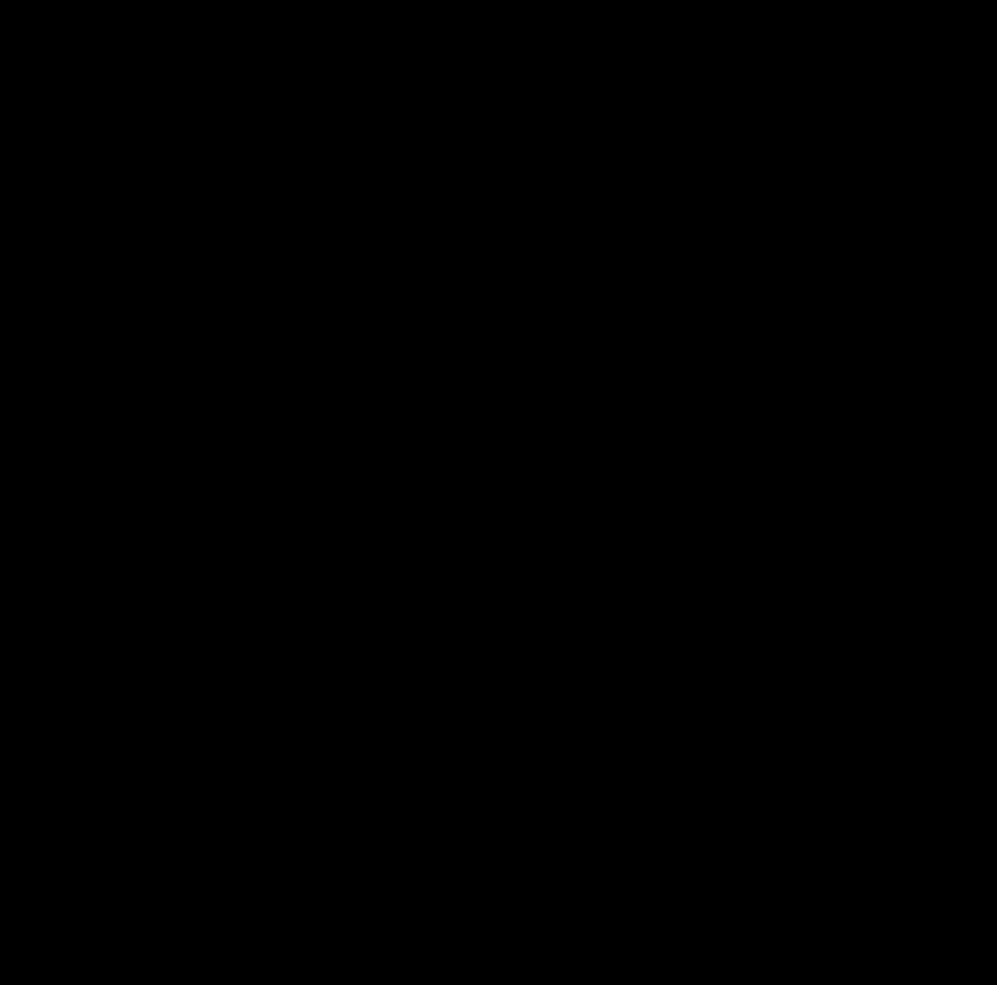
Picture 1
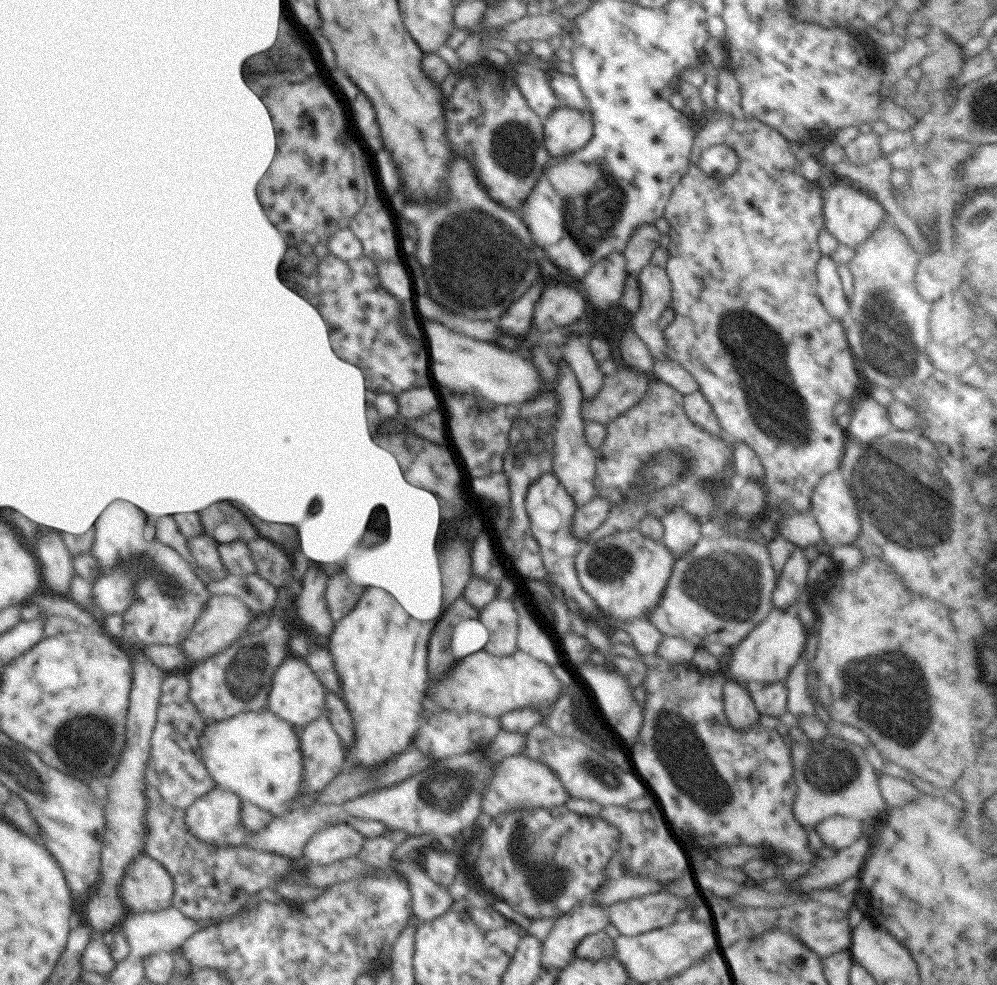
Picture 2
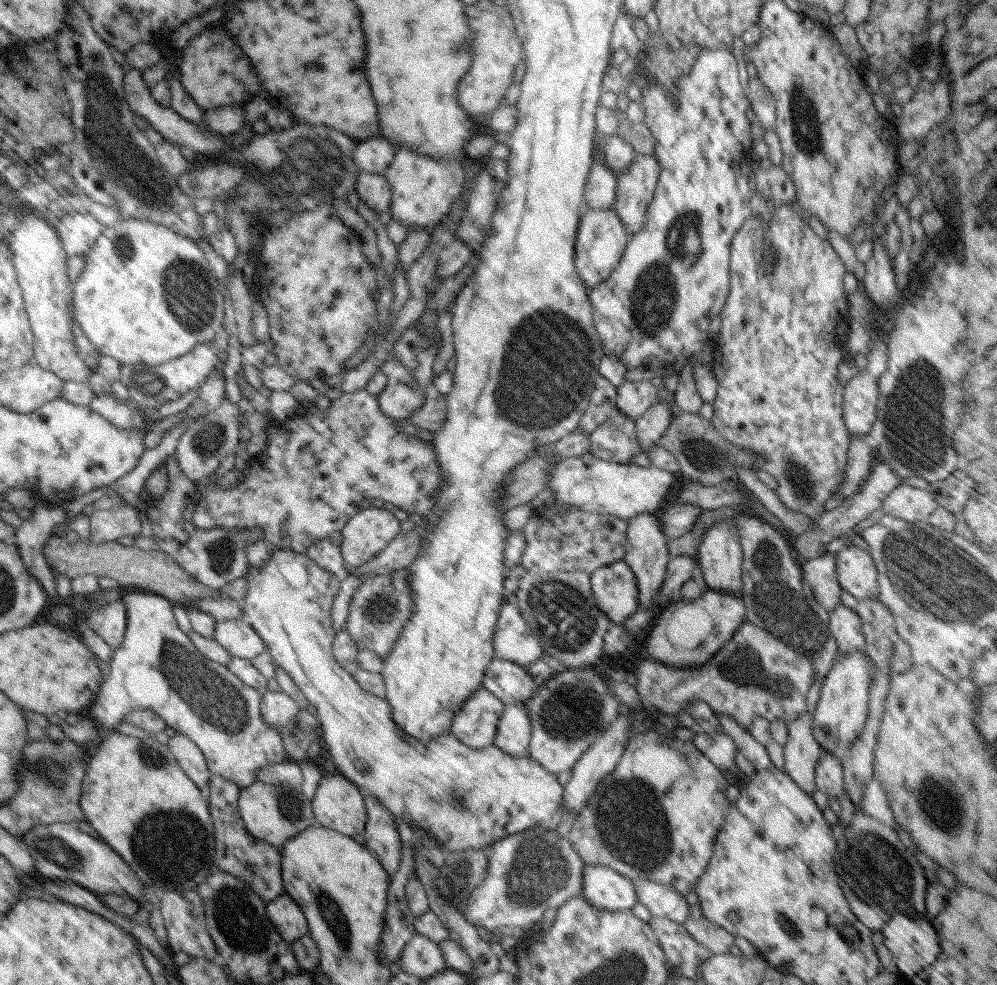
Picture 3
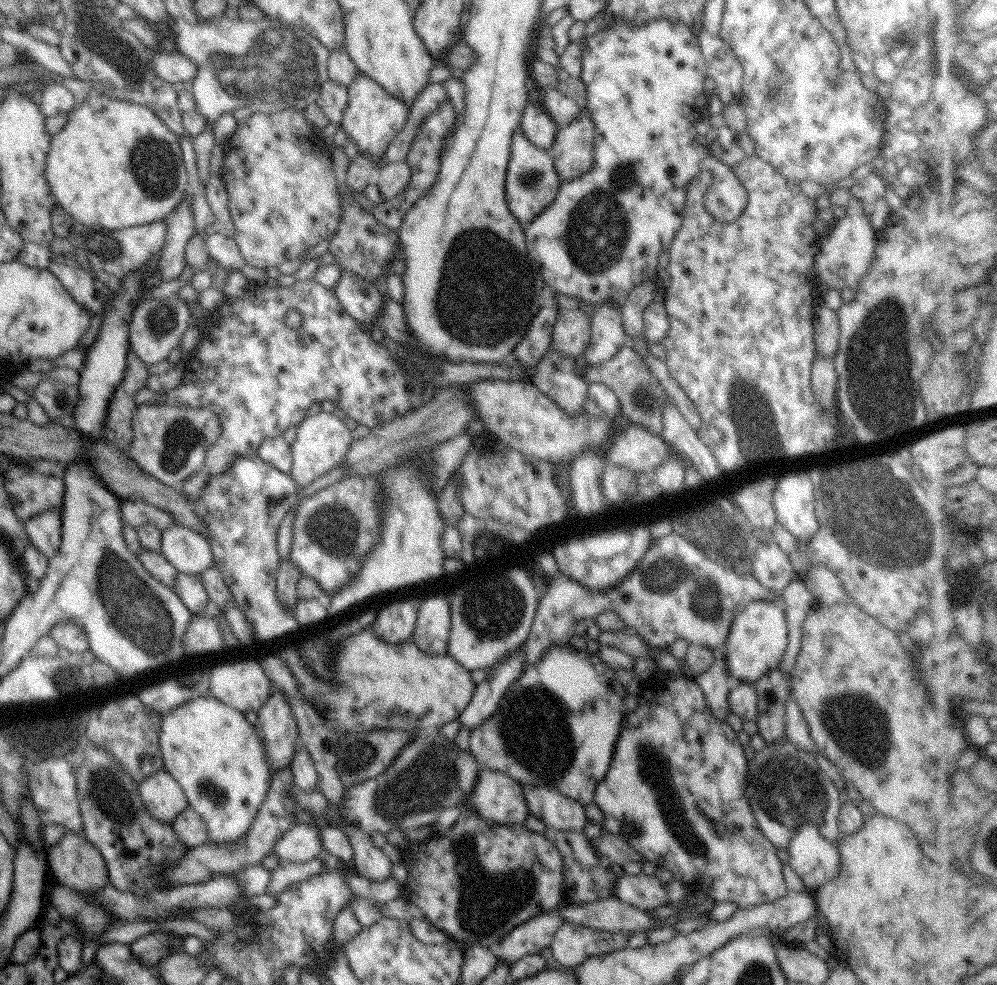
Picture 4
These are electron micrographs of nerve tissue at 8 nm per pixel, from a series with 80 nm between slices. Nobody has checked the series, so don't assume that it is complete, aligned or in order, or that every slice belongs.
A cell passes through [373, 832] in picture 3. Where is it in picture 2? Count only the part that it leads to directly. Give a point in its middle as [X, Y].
[323, 751]

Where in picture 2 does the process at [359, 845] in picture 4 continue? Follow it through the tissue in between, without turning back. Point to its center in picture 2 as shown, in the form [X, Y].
[442, 867]

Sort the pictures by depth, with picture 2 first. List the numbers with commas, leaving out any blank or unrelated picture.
2, 4, 3

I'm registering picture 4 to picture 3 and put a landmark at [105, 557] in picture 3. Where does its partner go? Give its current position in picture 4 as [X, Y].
[49, 440]

